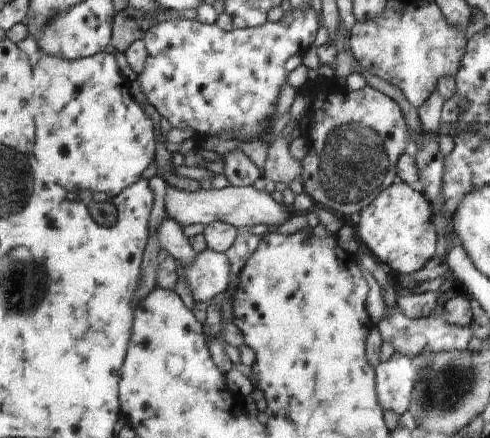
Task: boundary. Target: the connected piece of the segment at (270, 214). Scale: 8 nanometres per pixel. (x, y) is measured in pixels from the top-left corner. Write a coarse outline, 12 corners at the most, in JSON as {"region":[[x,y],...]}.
{"region":[[168,184],[164,210],[181,227],[222,221],[276,229],[288,208],[234,185],[188,192]]}

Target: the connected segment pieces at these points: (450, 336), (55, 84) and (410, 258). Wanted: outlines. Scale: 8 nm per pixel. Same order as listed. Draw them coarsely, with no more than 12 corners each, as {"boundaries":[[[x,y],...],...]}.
{"boundaries":[[[442,316],[377,322],[384,343],[415,357],[466,351],[473,336]],[[114,50],[42,54],[34,154],[68,192],[114,198],[154,128]],[[394,181],[360,212],[358,236],[398,274],[435,255],[432,204]]]}

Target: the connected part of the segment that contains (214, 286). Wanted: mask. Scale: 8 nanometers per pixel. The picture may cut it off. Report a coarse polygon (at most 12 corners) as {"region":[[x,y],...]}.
{"region":[[198,253],[184,280],[195,302],[208,303],[228,289],[224,253]]}

